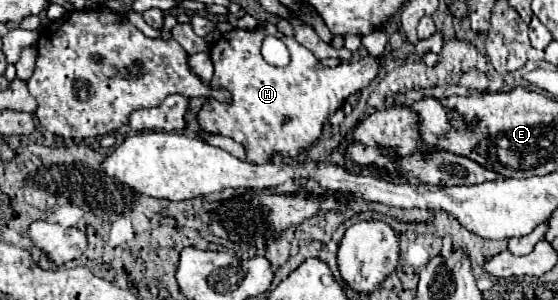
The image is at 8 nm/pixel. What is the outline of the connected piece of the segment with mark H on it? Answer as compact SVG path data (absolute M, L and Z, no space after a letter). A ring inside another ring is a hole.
M262 22L254 30L234 28L222 34L222 38L210 46L210 58L214 76L208 84L228 90L232 102L226 104L208 98L198 112L198 124L210 134L222 134L240 142L246 148L246 160L254 164L266 164L276 154L296 158L308 152L318 142L328 118L342 108L348 96L364 90L376 78L380 66L372 56L358 62L340 62L334 68L322 66L310 50L300 46L294 38L282 36L270 22ZM264 36L276 36L286 44L290 52L288 66L276 68L262 58L260 44Z

